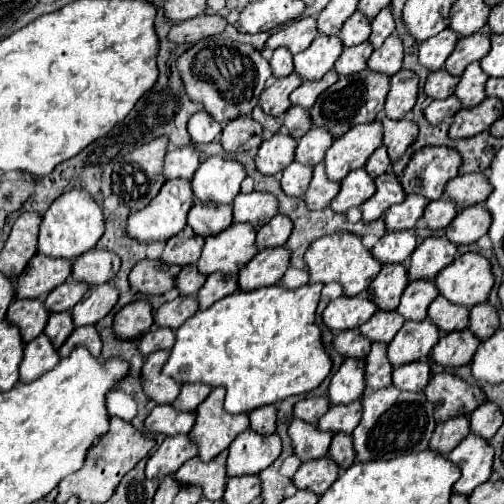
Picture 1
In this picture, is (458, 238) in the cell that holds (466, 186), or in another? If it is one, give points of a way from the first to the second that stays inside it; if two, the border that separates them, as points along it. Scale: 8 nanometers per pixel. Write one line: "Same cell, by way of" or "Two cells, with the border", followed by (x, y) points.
Two cells, with the border (460, 211), (467, 208), (467, 206), (485, 203)

